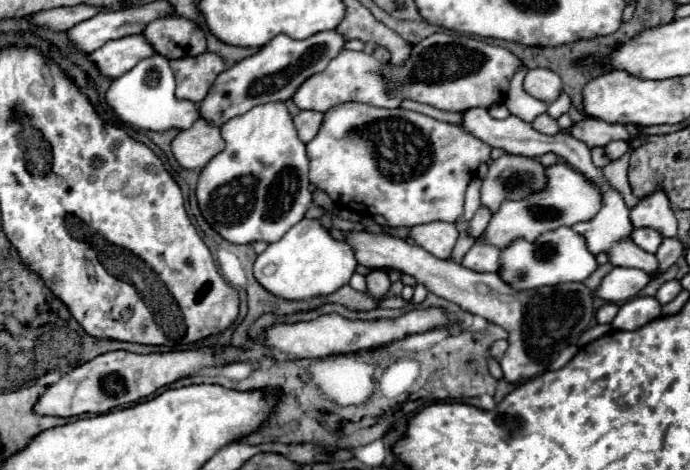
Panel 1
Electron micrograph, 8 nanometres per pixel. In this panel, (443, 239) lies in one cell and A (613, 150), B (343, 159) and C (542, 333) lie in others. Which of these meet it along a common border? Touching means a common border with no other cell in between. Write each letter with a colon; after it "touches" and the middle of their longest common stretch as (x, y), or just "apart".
A: apart
B: touches (432, 222)
C: touches (431, 253)

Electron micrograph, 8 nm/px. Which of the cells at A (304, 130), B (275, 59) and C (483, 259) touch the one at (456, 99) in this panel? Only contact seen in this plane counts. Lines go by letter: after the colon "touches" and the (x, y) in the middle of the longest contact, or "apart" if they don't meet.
A: touches (313, 110)
B: touches (317, 72)
C: apart

